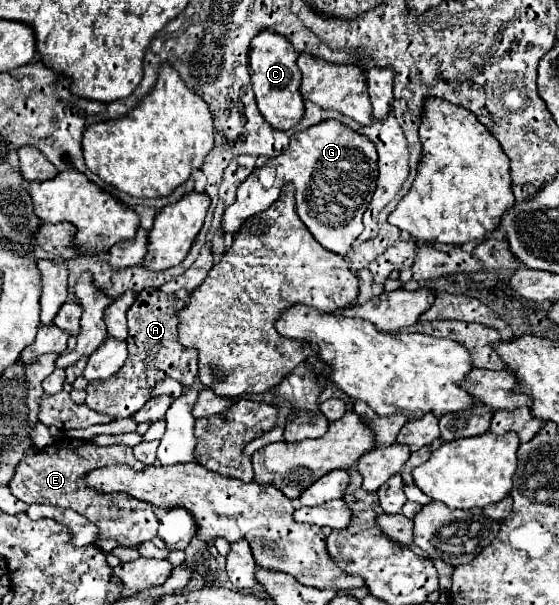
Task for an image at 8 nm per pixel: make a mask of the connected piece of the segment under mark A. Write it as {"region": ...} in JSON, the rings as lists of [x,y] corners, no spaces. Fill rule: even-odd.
{"region":[[[145,289],[137,295],[135,303],[127,311],[127,325],[129,325],[129,357],[125,365],[107,381],[93,381],[87,385],[85,405],[89,409],[97,409],[99,413],[113,415],[117,419],[131,417],[137,413],[147,401],[149,391],[155,381],[163,377],[173,377],[181,385],[193,385],[197,377],[197,351],[187,349],[177,341],[177,311],[183,309],[183,301],[175,295],[167,295],[161,289]]]}

